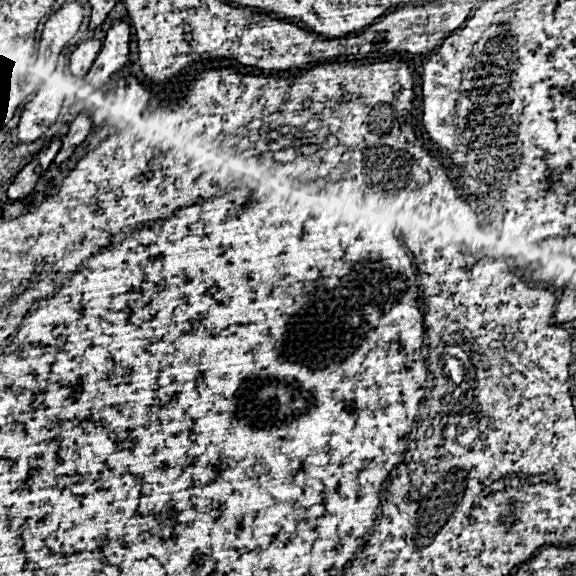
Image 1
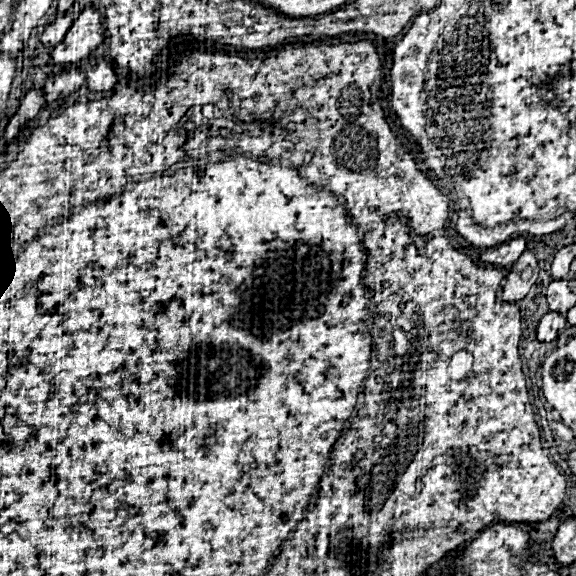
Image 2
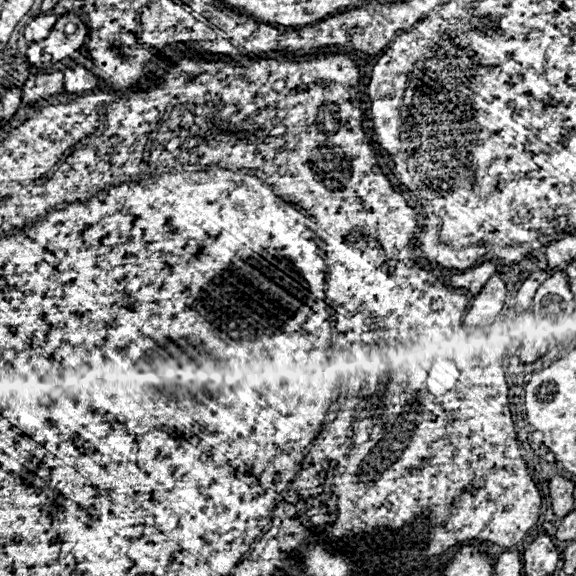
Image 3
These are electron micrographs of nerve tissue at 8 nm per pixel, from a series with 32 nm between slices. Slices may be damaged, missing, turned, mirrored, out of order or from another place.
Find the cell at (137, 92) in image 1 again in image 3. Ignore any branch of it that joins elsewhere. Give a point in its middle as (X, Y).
(78, 80)

